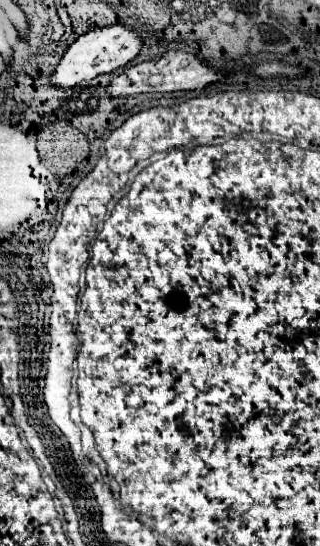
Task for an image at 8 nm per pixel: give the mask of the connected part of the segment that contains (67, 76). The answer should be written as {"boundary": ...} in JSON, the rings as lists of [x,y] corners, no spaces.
{"boundary":[[[111,25],[111,27],[101,27],[101,29],[91,29],[89,33],[81,35],[61,57],[57,63],[55,71],[49,75],[51,85],[59,89],[69,89],[75,87],[81,81],[95,79],[101,73],[111,73],[119,67],[125,67],[141,49],[141,39],[131,31],[125,29],[123,25]]]}

